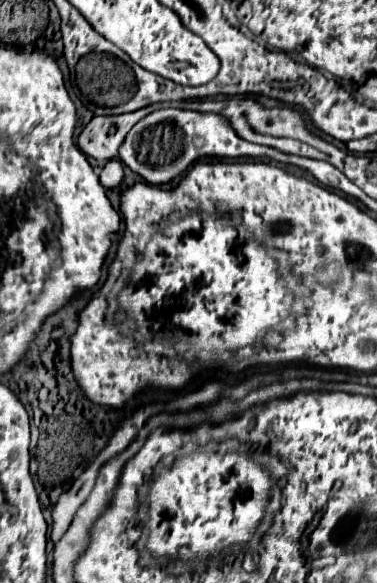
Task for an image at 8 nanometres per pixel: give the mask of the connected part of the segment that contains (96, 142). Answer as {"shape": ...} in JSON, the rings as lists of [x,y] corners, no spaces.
{"shape":[[[148,105],[134,113],[110,115],[110,117],[94,117],[78,137],[78,147],[94,157],[96,161],[108,161],[118,155],[120,143],[124,143],[130,127],[134,127],[144,115],[156,111],[158,105]]]}

